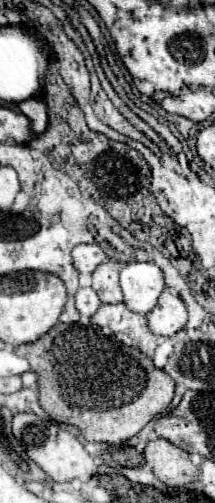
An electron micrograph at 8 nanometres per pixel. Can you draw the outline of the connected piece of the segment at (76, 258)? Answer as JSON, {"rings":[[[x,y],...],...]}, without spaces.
{"rings":[[[77,245],[71,251],[71,259],[73,259],[73,267],[85,275],[85,273],[93,273],[95,267],[107,259],[107,255],[99,245]]]}

